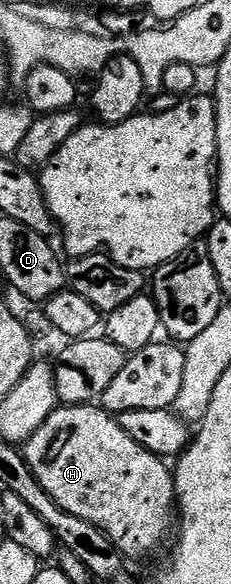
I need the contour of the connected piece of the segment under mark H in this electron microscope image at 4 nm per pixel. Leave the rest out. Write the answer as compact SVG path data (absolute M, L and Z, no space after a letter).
M100 405L58 406L57 410L51 413L51 417L47 417L47 421L43 421L43 425L39 425L39 429L24 443L23 456L26 465L33 470L33 475L39 481L39 485L43 485L43 489L52 497L55 505L67 509L67 513L75 513L75 517L83 517L83 521L87 521L91 525L95 525L95 529L107 533L107 537L111 537L111 541L121 551L122 555L130 560L141 559L144 555L159 550L164 545L165 538L169 534L171 534L170 536L174 534L175 516L178 514L179 508L177 506L177 490L173 484L174 472L171 470L170 464L168 467L165 464L168 462L162 456L151 453L143 445L139 445L139 441L135 441L135 437L131 437L131 433L127 433L127 429L123 429L120 422L104 407Z

